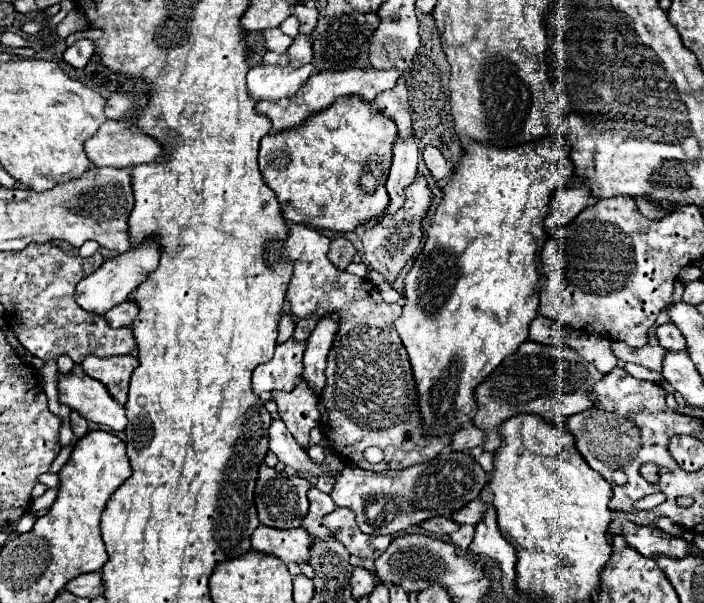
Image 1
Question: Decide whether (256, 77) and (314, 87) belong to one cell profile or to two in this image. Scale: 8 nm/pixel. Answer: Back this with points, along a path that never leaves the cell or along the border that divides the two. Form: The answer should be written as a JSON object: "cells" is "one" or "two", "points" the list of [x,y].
{"cells":"two","points":[[256,103],[262,101],[277,102],[277,100],[293,96],[316,73]]}

